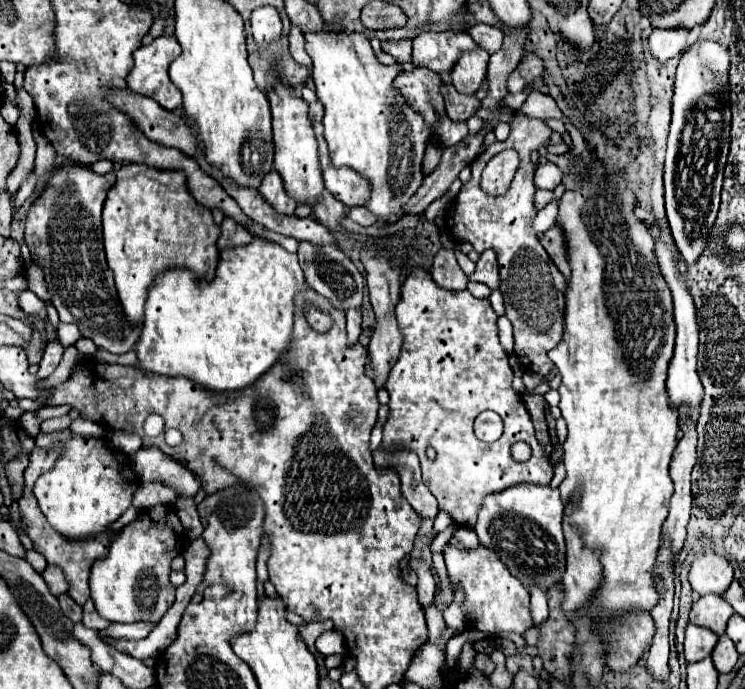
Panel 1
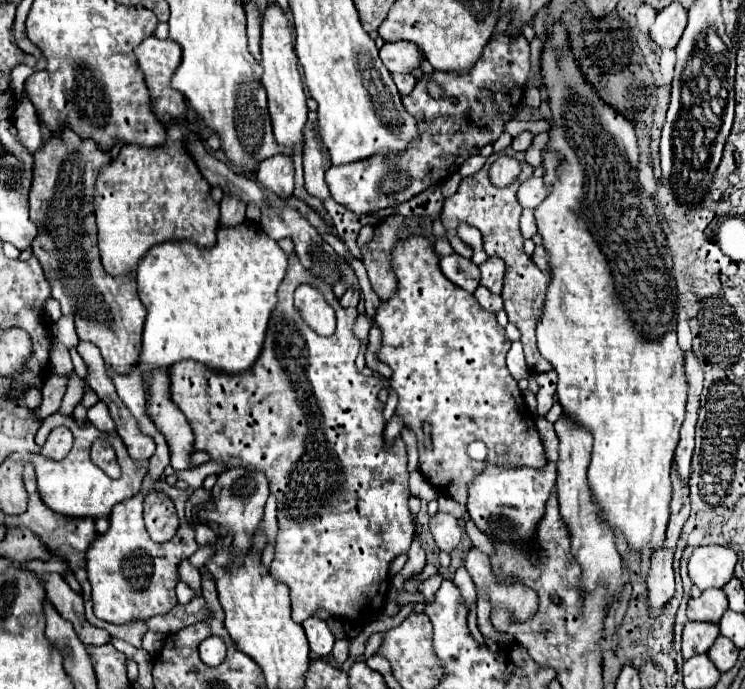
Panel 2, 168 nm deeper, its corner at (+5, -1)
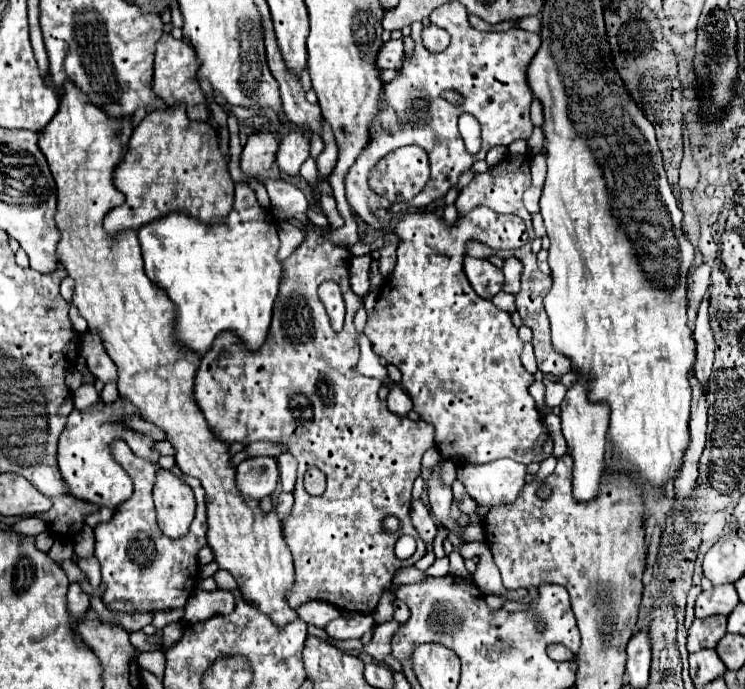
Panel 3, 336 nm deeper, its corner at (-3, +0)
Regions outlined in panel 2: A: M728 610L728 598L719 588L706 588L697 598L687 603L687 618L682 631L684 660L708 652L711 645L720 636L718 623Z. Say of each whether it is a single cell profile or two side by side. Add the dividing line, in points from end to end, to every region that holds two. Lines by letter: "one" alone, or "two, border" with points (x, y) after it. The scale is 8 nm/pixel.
A: two, border (688, 621), (708, 621), (717, 624)

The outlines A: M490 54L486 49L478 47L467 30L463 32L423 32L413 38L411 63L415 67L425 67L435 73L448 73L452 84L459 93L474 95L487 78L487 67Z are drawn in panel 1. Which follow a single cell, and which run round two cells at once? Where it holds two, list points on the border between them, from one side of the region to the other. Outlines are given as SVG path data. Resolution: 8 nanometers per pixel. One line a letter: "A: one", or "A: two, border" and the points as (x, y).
A: two, border (478, 47), (472, 51), (465, 51), (458, 58), (449, 73)

